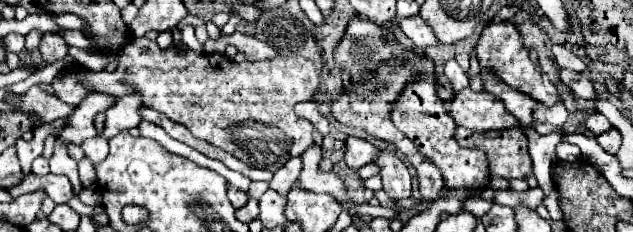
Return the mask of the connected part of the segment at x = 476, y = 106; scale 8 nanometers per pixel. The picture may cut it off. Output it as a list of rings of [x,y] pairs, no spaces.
[[[470,87],[454,95],[450,115],[454,117],[456,125],[480,133],[492,129],[510,129],[518,125],[518,119],[504,109],[500,99],[486,91],[476,93]]]

